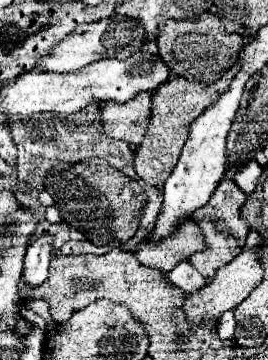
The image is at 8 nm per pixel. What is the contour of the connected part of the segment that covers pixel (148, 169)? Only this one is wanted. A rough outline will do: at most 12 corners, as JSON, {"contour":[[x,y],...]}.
{"contour":[[240,71],[220,81],[176,77],[152,95],[152,119],[134,167],[162,187],[174,171],[190,123]]}

